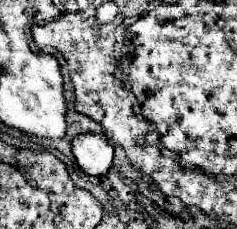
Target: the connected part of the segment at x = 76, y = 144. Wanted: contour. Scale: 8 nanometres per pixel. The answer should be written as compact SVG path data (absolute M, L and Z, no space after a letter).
M81 134L71 140L79 168L89 176L103 176L111 168L113 146L105 134Z

